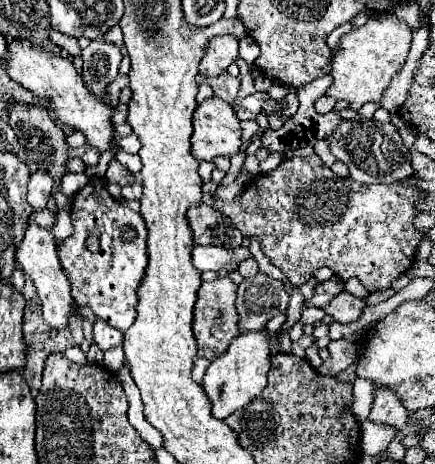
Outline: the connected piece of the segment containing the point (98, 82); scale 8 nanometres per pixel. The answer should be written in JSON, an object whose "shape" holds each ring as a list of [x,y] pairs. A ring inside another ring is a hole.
{"shape":[[[102,39],[90,41],[86,49],[82,49],[82,79],[86,87],[94,93],[98,101],[108,107],[118,107],[120,103],[108,103],[106,93],[108,85],[118,75],[118,65],[122,61],[122,53],[118,45],[108,45]]]}

